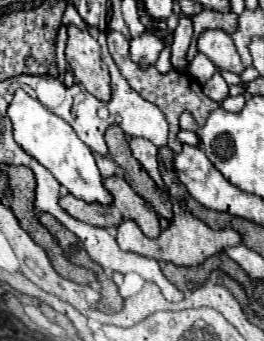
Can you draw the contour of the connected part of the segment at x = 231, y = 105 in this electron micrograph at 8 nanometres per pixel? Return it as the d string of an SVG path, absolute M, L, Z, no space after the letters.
M240 94L240 96L228 96L224 102L222 102L222 108L224 110L228 110L228 112L240 112L242 108L244 108L244 104L246 104L246 98Z

